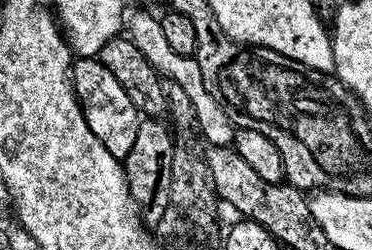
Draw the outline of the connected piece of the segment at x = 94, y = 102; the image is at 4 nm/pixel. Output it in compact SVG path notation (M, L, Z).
M76 58L71 64L71 84L75 86L75 95L93 137L109 149L114 159L124 159L129 149L133 149L133 140L137 138L141 122L141 112L135 108L133 101L129 101L129 93L121 89L117 77L113 77L98 58Z

